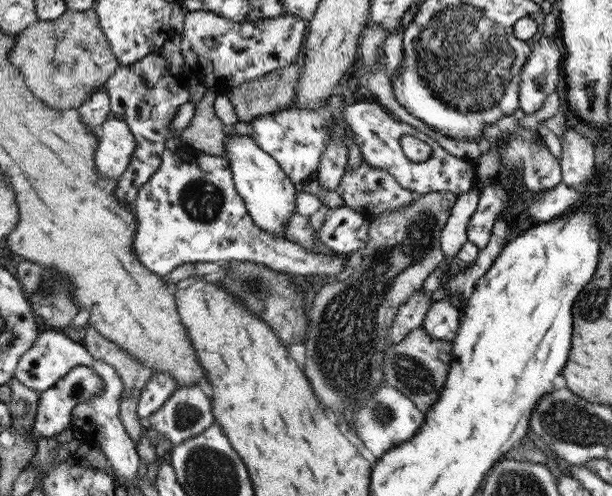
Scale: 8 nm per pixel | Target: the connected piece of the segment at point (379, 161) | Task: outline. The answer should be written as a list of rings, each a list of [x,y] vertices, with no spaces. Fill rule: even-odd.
[[[362,95],[353,104],[342,104],[342,116],[346,127],[351,129],[354,141],[346,138],[346,144],[357,144],[361,150],[362,160],[367,165],[388,172],[395,177],[401,187],[417,195],[431,192],[451,192],[456,196],[469,192],[477,184],[475,161],[465,160],[451,156],[447,150],[439,146],[433,138],[428,138],[427,134],[410,126],[410,124],[400,122],[390,114],[383,105],[372,99],[366,99]],[[403,136],[414,136],[431,147],[431,156],[425,162],[411,162],[404,156],[401,148],[401,138]]]

